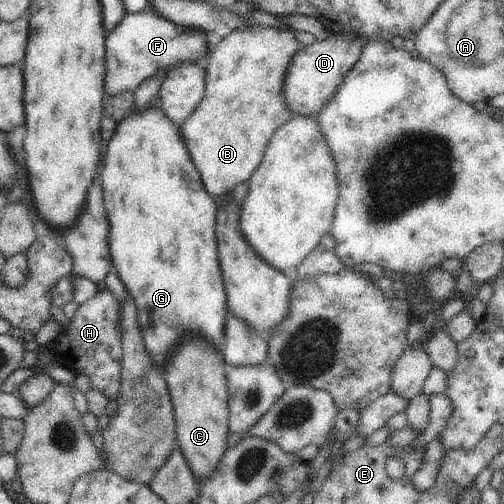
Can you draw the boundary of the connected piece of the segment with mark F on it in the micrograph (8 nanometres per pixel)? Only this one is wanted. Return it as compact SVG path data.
M148 8L136 14L127 14L106 40L106 96L114 98L131 92L152 76L159 68L181 64L206 64L216 42L213 35L196 26L184 27L162 19Z

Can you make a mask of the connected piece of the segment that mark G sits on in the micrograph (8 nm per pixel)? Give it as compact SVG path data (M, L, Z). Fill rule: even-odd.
M158 104L150 105L141 109L136 109L128 113L122 122L118 124L110 144L106 146L106 160L102 166L102 188L104 188L104 206L108 212L108 220L110 220L110 254L112 254L112 262L114 271L119 276L121 282L125 286L125 290L130 290L132 298L136 300L136 308L138 308L138 324L141 328L143 339L152 354L152 358L156 362L162 362L164 354L168 352L170 346L174 346L178 342L178 338L182 336L184 330L198 330L206 340L220 344L224 340L224 316L226 316L226 294L224 294L224 286L222 286L222 274L220 274L220 264L218 264L218 246L216 246L216 211L217 204L213 196L205 189L203 180L200 180L198 170L194 168L194 162L188 154L188 149L183 139L182 131L165 115L165 112Z

